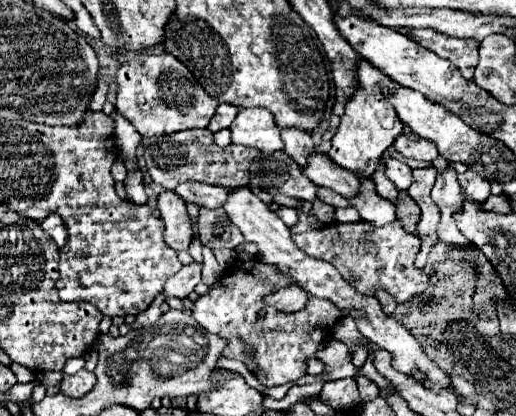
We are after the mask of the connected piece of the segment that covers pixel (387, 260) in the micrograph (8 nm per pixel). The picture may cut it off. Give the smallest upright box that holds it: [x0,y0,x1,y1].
[293,219,429,303]

